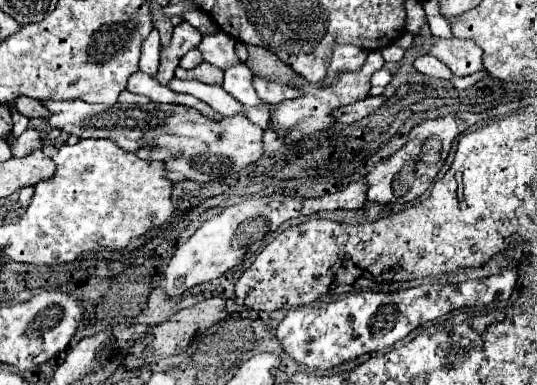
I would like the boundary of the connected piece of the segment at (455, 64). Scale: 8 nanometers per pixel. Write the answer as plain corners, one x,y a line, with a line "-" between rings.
452,36
450,40
434,38
428,54
444,62
454,76
466,76
482,70
482,48
474,40
462,40

